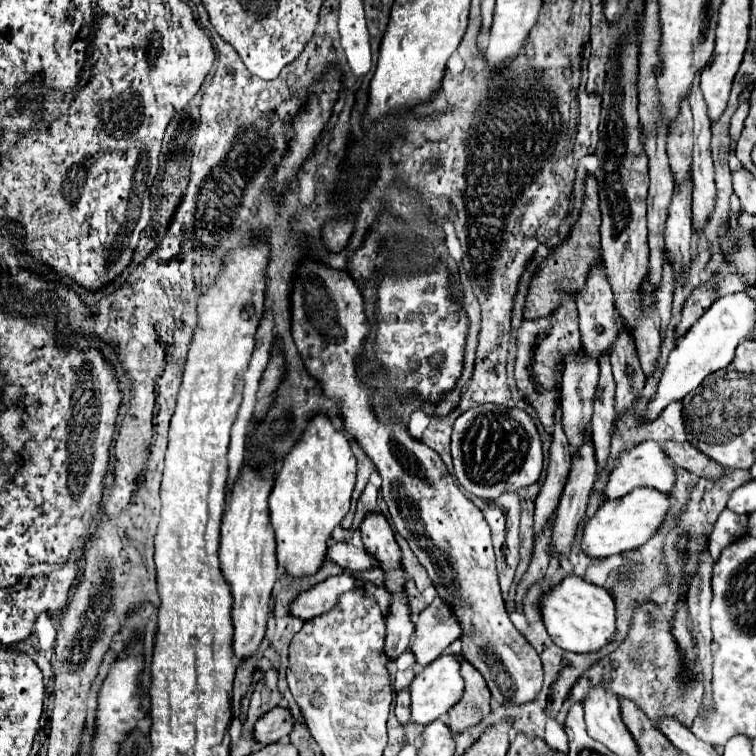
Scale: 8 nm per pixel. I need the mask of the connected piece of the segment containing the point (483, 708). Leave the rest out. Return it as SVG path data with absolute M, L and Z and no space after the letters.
M463 659L461 661L461 677L465 679L465 693L459 699L455 707L451 707L449 715L449 727L453 733L459 733L471 725L477 725L489 711L491 711L491 693L487 689L487 683L483 675Z

